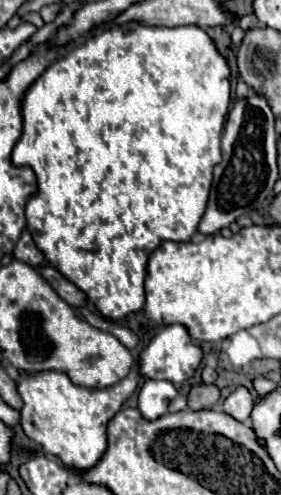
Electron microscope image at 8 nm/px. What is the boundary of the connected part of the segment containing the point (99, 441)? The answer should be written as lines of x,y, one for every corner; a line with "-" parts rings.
134,363
130,373
108,389
88,389
74,385
66,373
40,371
18,373
18,393
24,401
20,411
20,425
30,441
44,447
46,453
60,459
66,467
90,469
106,451
106,425
122,407
122,403
136,391
140,381
140,365

